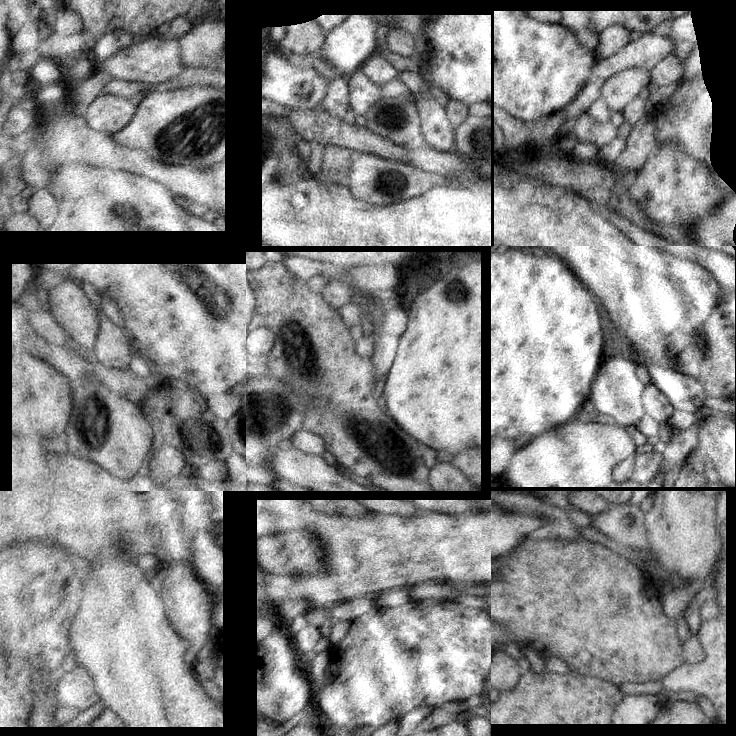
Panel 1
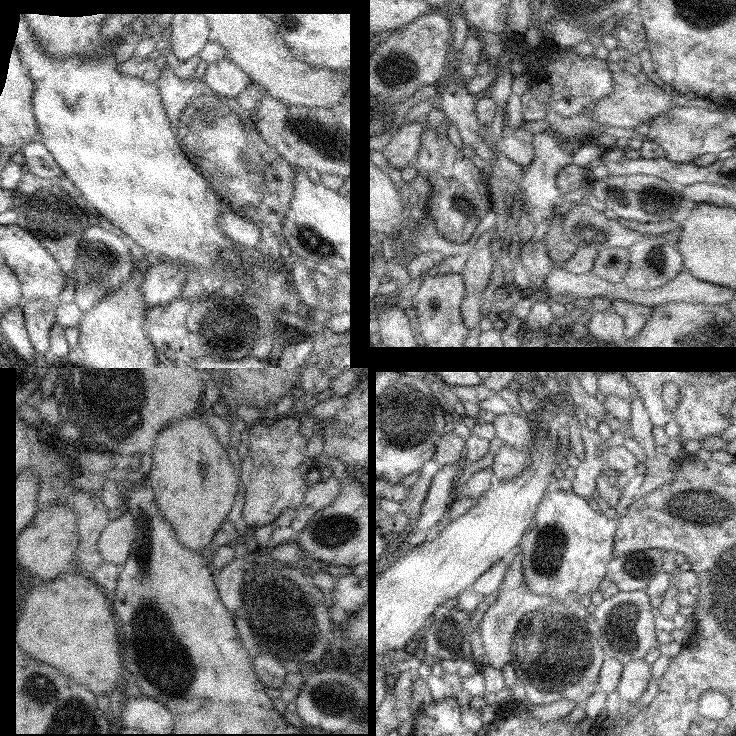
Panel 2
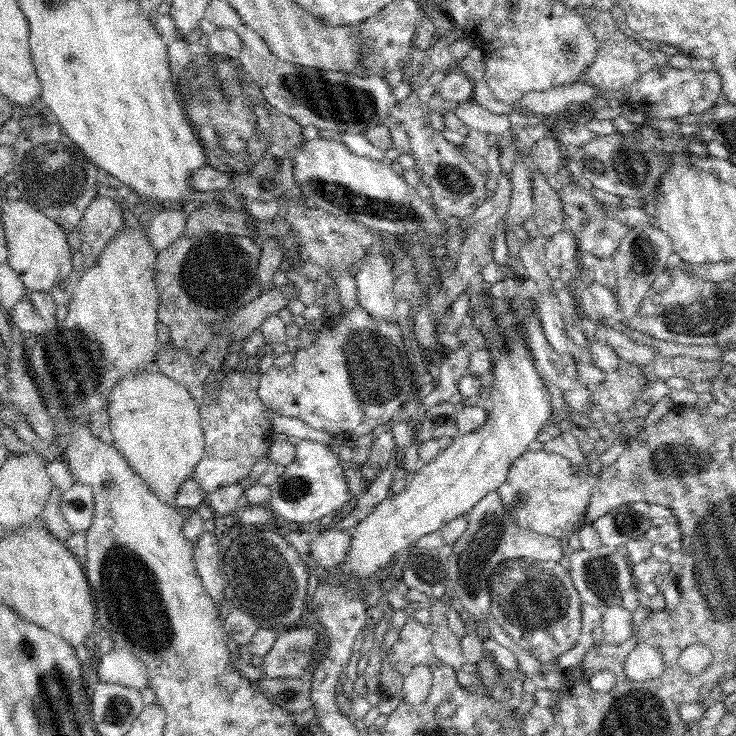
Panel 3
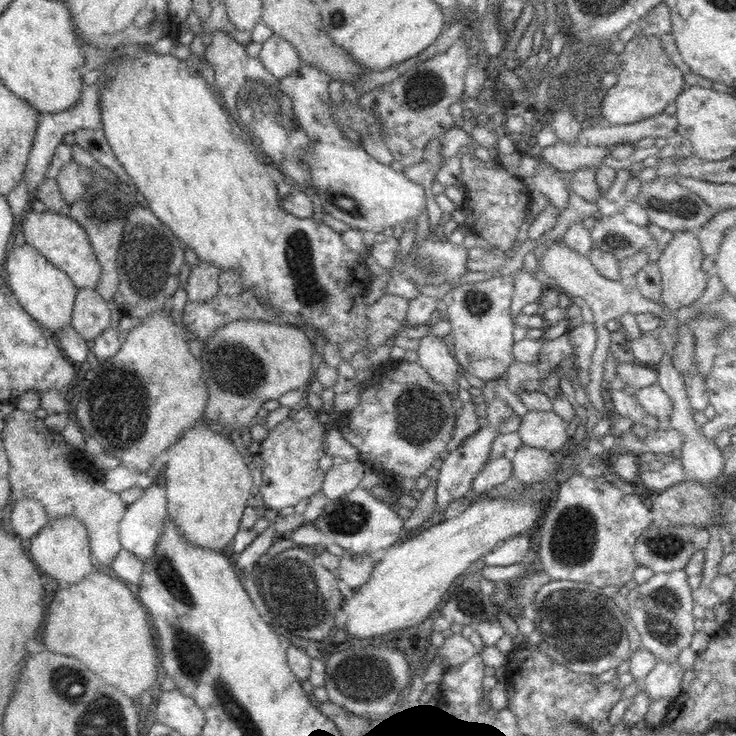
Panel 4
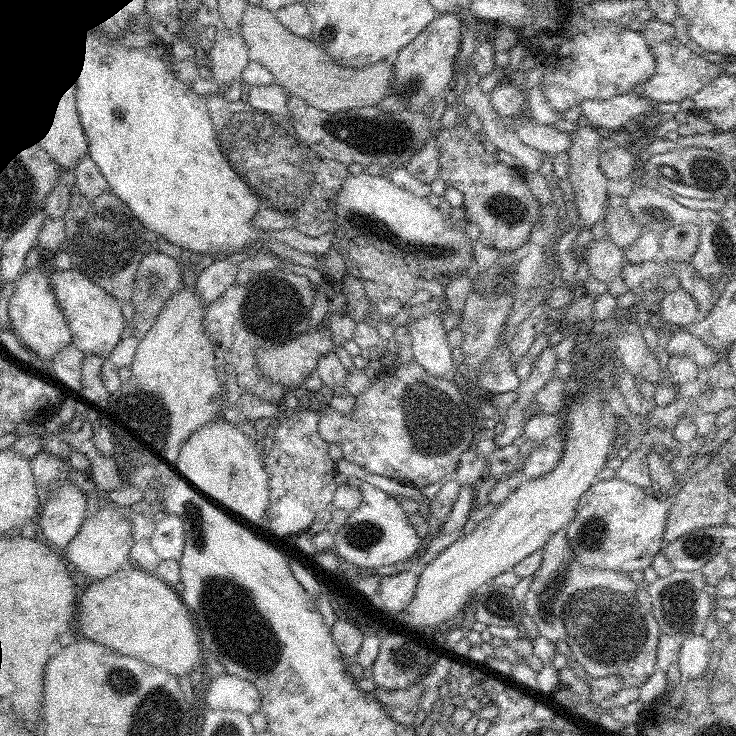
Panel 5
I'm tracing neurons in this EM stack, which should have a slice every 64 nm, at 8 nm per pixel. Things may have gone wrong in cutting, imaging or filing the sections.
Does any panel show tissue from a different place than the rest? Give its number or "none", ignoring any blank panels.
1

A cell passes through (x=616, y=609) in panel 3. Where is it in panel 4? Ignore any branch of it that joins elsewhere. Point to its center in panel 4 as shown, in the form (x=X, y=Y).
(x=665, y=682)

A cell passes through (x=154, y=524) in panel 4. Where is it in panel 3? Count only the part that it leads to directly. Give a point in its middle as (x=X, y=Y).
(x=77, y=506)

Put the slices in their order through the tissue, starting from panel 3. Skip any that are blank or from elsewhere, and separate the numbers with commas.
3, 5, 2, 4

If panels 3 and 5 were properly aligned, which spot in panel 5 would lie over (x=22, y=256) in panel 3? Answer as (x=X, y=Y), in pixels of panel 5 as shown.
(x=78, y=330)

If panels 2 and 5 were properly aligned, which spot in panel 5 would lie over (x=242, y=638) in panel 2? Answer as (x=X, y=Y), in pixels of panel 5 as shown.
(x=322, y=608)

